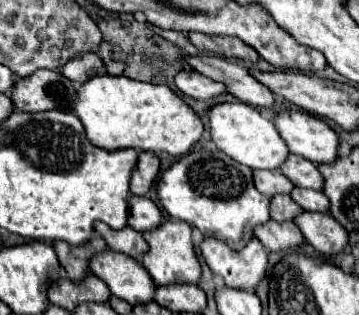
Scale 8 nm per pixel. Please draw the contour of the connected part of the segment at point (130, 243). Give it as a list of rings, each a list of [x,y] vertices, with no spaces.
[[[94,224],[94,230],[106,240],[106,244],[108,244],[110,250],[124,252],[126,256],[132,256],[136,260],[140,260],[142,254],[148,250],[148,244],[142,238],[142,234],[136,232],[136,230],[132,230],[130,226],[126,226],[122,230],[112,230],[106,224]]]

